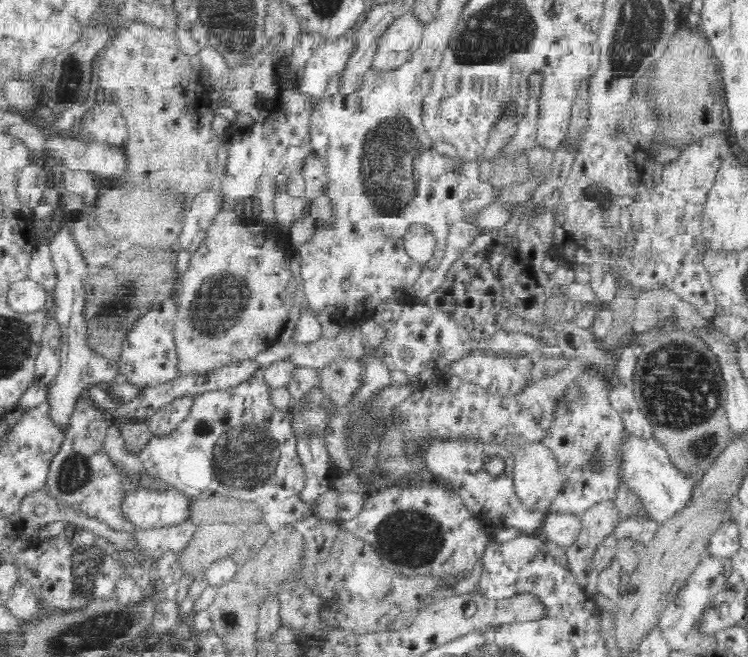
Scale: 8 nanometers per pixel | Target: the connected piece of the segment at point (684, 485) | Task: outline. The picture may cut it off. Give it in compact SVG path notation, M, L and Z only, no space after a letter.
M633 430L623 445L626 452L625 461L621 466L621 480L632 492L636 492L644 502L647 516L650 512L658 524L665 523L676 513L679 513L691 501L693 492L702 480L701 474L686 473L679 469L669 457L669 454L646 431Z

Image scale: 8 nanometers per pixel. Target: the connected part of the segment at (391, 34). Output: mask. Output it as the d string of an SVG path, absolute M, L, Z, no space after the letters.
M411 12L396 17L380 37L373 70L390 71L400 68L420 46L425 23Z

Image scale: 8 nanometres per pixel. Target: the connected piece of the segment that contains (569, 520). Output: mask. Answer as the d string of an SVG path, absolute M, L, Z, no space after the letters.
M572 513L545 514L539 533L545 540L554 542L559 547L569 547L581 531L581 515Z

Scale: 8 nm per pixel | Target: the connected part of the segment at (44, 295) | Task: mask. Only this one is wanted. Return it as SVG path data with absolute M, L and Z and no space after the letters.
M30 278L12 283L6 296L13 310L25 315L45 312L51 301L50 292Z

